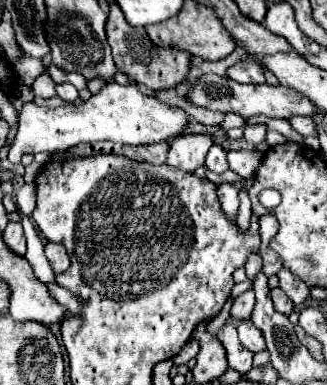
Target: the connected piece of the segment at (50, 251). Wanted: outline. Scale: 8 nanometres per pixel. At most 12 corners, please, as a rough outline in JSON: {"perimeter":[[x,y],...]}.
{"perimeter":[[47,243],[45,257],[57,275],[69,269],[63,245]]}

